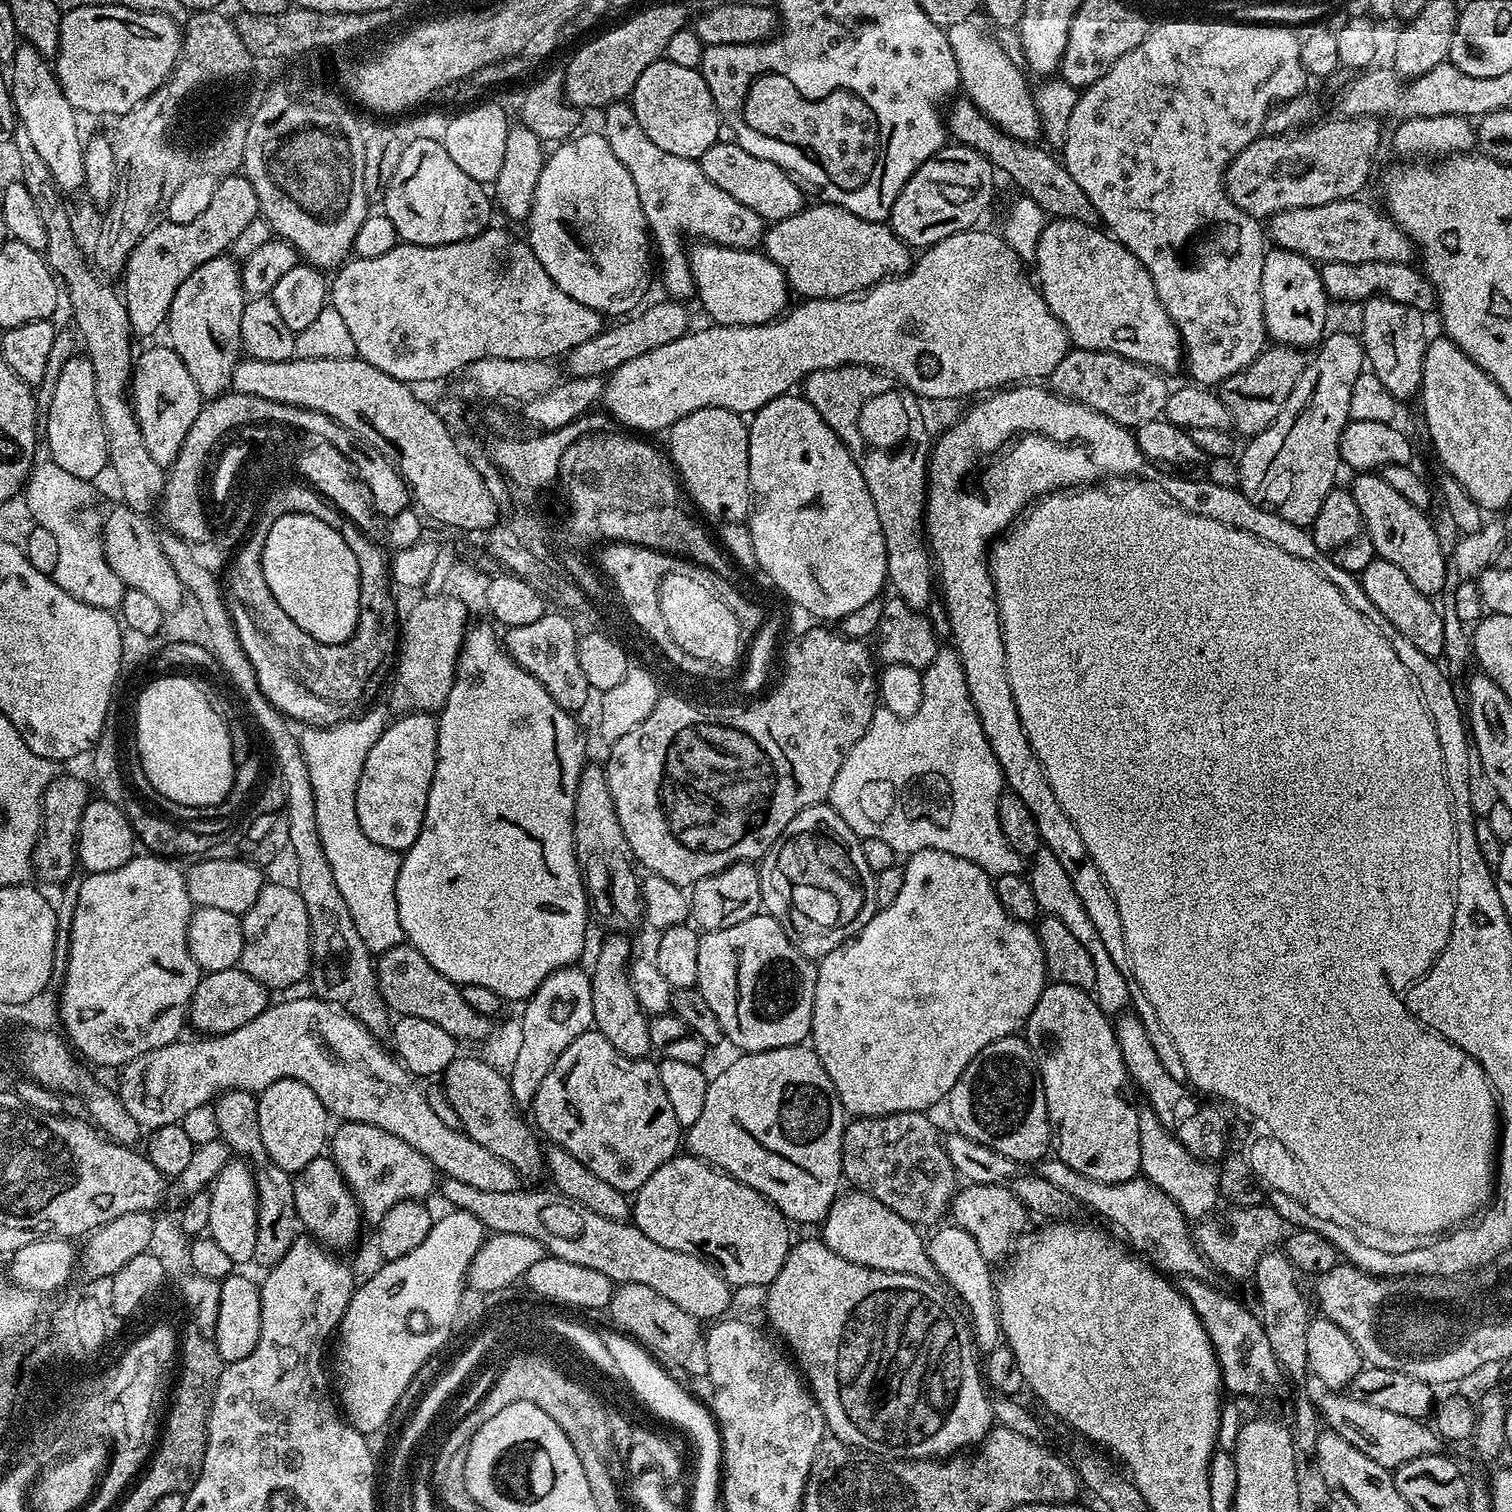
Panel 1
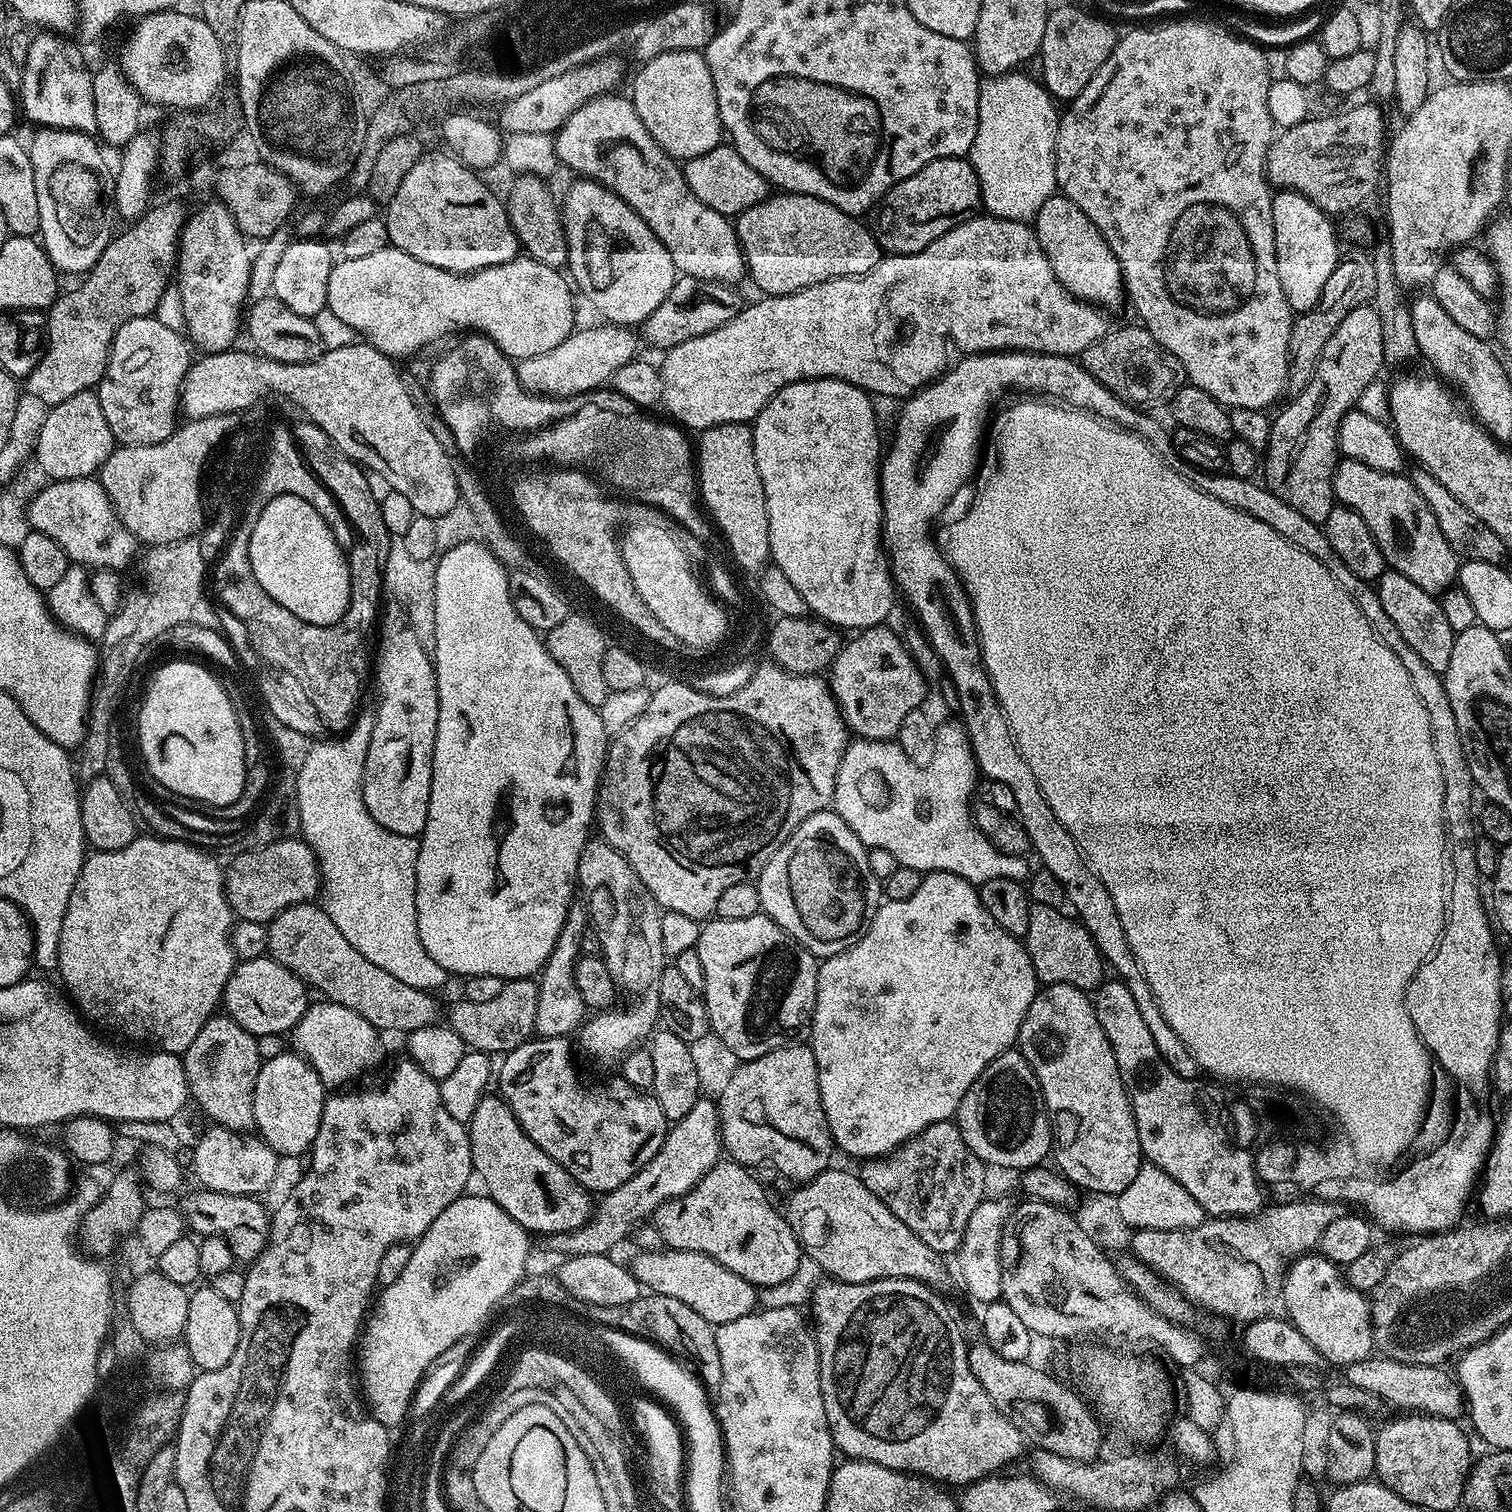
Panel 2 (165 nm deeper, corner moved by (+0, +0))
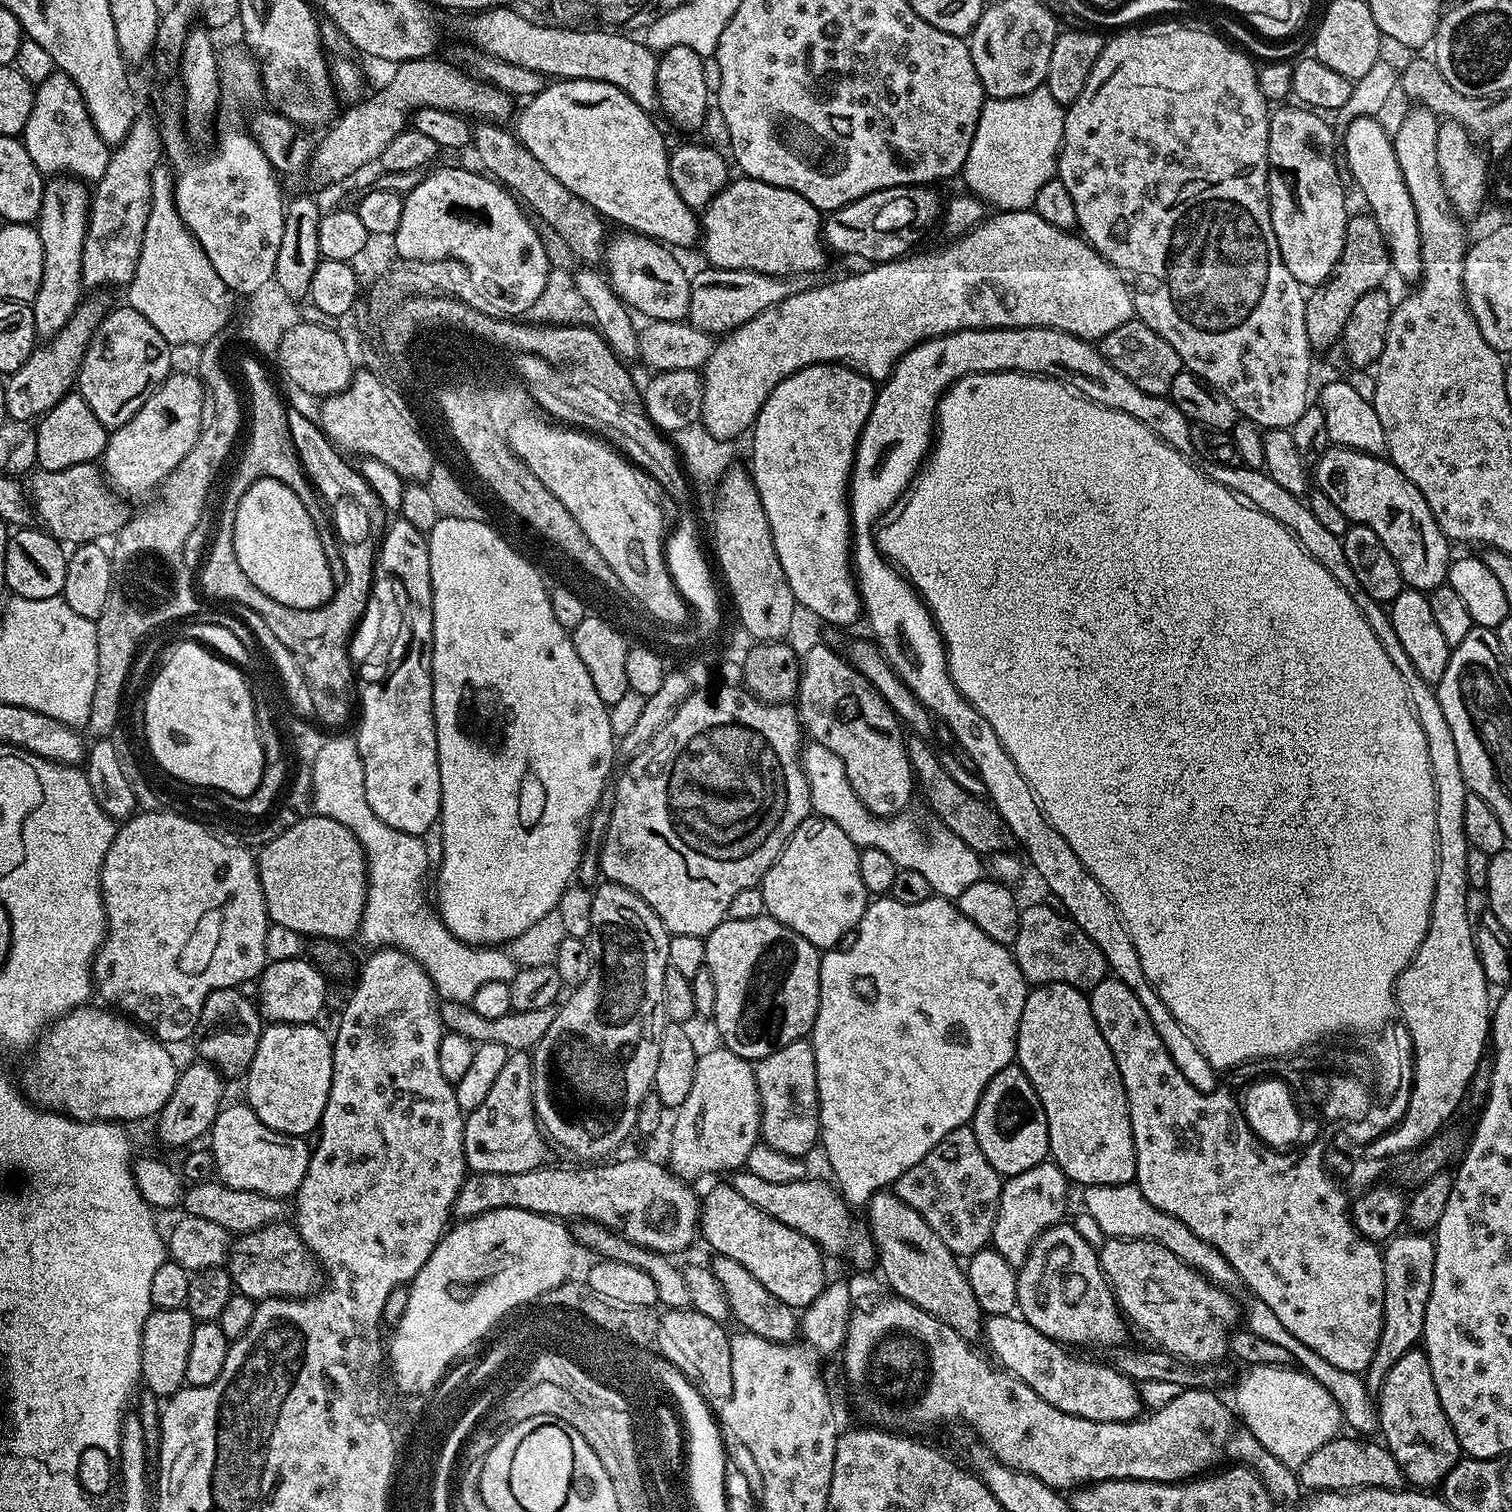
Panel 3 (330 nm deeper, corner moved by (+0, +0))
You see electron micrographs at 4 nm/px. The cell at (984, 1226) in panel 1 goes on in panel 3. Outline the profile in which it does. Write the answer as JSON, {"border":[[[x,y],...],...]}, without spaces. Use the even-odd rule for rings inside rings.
{"border":[[[1061,1222],[1052,1228],[1044,1229],[1041,1236],[1036,1237],[1032,1249],[1028,1251],[1026,1262],[1017,1271],[1018,1282],[1018,1312],[1025,1322],[1034,1326],[1035,1330],[1050,1339],[1057,1340],[1064,1346],[1070,1344],[1101,1344],[1104,1350],[1111,1350],[1123,1345],[1130,1333],[1129,1325],[1123,1312],[1116,1305],[1116,1295],[1108,1285],[1108,1279],[1100,1265],[1097,1249],[1086,1242],[1078,1234],[1071,1223]]]}

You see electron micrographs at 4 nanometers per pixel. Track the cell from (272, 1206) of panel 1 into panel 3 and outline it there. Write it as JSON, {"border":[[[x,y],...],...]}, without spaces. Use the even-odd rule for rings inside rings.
{"border":[[[219,988],[210,993],[202,1006],[202,1014],[196,1023],[194,1041],[196,1040],[196,1052],[201,1061],[217,1068],[225,1077],[243,1077],[247,1073],[250,1062],[254,1058],[254,1050],[258,1050],[260,1033],[262,1031],[262,1016],[257,1005],[248,996],[243,996],[240,988]]]}

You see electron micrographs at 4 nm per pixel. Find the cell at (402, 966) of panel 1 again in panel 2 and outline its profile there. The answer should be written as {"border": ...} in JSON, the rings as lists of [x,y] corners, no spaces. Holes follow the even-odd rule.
{"border":[[[532,978],[507,981],[502,986],[502,994],[497,994],[491,1002],[457,999],[457,1004],[449,1012],[447,1009],[446,1023],[471,1051],[507,1054],[533,1039],[538,1018],[539,990],[539,983]]]}

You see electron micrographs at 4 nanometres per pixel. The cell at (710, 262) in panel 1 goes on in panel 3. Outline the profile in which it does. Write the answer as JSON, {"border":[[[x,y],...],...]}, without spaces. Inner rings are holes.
{"border":[[[557,79],[525,104],[528,105],[514,116],[516,137],[542,166],[546,166],[546,170],[550,170],[550,174],[554,174],[554,178],[558,178],[558,182],[562,182],[562,186],[566,186],[566,190],[578,194],[578,198],[585,200],[605,221],[612,223],[613,220],[621,229],[659,240],[676,250],[690,247],[695,240],[697,243],[702,224],[697,213],[682,202],[678,190],[674,190],[674,182],[670,182],[669,145],[664,145],[659,126],[634,98],[606,82]]]}

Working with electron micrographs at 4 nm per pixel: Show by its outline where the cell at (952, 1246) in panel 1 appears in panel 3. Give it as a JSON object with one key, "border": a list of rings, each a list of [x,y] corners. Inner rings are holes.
{"border":[[[1037,1162],[1033,1168],[1023,1169],[1018,1175],[1003,1181],[990,1244],[1013,1268],[1019,1270],[1024,1265],[1032,1243],[1044,1233],[1044,1229],[1052,1228],[1065,1219],[1068,1188],[1070,1181],[1055,1162]]]}

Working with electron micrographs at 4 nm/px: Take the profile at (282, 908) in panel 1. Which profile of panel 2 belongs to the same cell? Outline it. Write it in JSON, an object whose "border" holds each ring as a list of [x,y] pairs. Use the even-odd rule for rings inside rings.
{"border":[[[319,903],[290,906],[269,920],[266,927],[267,955],[286,966],[286,970],[304,981],[309,989],[317,988],[323,999],[346,1006],[346,1010],[354,1010],[354,1014],[362,1014],[362,1018],[381,1033],[407,1034],[441,1019],[442,1008],[440,1012],[440,1004],[431,991],[406,986],[406,982],[394,978],[394,974],[386,974],[386,970],[362,958],[362,954],[346,942],[342,930],[330,922],[330,914],[326,914]]]}

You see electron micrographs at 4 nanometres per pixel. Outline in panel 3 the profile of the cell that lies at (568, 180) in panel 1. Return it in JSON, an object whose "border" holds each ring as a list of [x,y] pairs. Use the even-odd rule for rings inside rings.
{"border":[[[631,230],[617,231],[617,236],[607,241],[602,253],[603,263],[608,263],[606,275],[612,289],[619,294],[620,299],[628,305],[633,313],[648,316],[649,321],[654,320],[684,320],[690,310],[692,301],[692,282],[689,273],[684,273],[682,265],[676,261],[677,253],[671,247],[665,246],[659,240],[652,240],[648,236]]]}

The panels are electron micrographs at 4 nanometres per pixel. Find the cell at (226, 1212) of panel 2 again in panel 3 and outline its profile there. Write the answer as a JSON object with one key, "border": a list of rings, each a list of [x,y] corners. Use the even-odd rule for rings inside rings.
{"border":[[[288,1222],[271,1224],[257,1232],[237,1235],[231,1241],[226,1267],[232,1275],[235,1291],[257,1302],[268,1300],[272,1296],[315,1296],[326,1284],[320,1263],[304,1245],[295,1227]]]}

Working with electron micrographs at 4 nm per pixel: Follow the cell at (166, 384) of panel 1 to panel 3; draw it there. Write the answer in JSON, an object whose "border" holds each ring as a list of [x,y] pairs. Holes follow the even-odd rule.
{"border":[[[131,306],[123,307],[113,307],[104,317],[104,321],[94,330],[86,354],[82,358],[78,377],[80,397],[84,399],[86,406],[90,406],[90,410],[94,410],[94,418],[98,418],[98,422],[102,422],[102,426],[109,430],[121,428],[123,424],[130,422],[130,418],[134,418],[134,414],[138,414],[138,410],[146,406],[146,398],[150,398],[153,390],[167,378],[174,368],[173,345],[168,344],[166,338],[162,338],[162,334],[158,334],[158,330],[154,330],[154,326],[146,322],[146,318],[142,318],[138,310],[134,310]]]}

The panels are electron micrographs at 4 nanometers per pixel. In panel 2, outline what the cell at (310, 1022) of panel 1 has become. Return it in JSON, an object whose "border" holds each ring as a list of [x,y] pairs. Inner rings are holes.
{"border":[[[321,999],[319,1003],[309,1003],[306,1014],[302,1014],[302,1018],[293,1026],[291,1047],[316,1071],[322,1083],[336,1090],[347,1085],[344,1083],[355,1072],[362,1071],[367,1064],[379,1058],[382,1036],[377,1028],[366,1022],[366,1018],[362,1018],[362,1014],[354,1014],[354,1010],[346,1010],[346,1006],[333,1000]]]}

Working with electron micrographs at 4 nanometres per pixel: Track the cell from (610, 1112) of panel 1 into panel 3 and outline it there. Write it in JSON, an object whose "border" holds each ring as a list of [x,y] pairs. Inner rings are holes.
{"border":[[[513,1052],[482,1106],[465,1115],[464,1161],[472,1172],[526,1174],[547,1161],[548,1148],[532,1101],[532,1057],[528,1052]]]}

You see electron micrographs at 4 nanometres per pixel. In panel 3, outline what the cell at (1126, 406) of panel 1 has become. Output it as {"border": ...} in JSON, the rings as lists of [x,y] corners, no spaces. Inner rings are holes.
{"border":[[[1139,318],[1126,321],[1122,326],[1118,326],[1118,330],[1110,330],[1110,334],[1098,341],[1098,347],[1102,358],[1106,358],[1106,362],[1110,362],[1114,370],[1118,370],[1118,374],[1130,378],[1130,382],[1134,382],[1134,386],[1138,386],[1138,390],[1146,394],[1168,396],[1174,378],[1178,378],[1182,371],[1178,350],[1174,350],[1170,342],[1150,330],[1150,326],[1146,326]]]}

